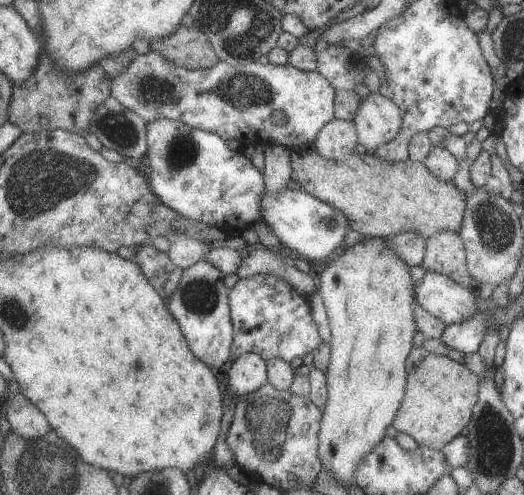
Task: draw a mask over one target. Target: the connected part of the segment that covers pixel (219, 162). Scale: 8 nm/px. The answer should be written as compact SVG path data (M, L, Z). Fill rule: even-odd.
M167 119L145 125L148 159L147 181L160 203L182 217L203 221L226 234L238 234L260 219L260 198L265 192L257 165L231 151L216 134Z

